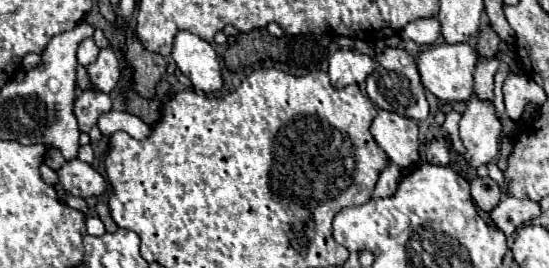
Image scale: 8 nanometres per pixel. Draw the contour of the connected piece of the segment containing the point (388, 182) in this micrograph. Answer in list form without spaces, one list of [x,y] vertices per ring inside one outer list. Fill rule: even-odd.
[[[384,167],[380,177],[378,177],[378,183],[376,183],[376,189],[374,189],[374,195],[372,197],[392,197],[398,189],[398,183],[400,183],[400,169],[398,167]]]

